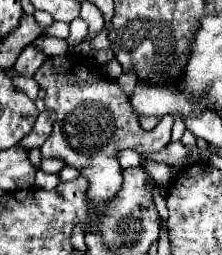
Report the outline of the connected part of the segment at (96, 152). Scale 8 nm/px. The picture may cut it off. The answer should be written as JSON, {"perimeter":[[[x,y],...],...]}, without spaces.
{"perimeter":[[[50,56],[34,74],[34,80],[40,88],[46,90],[46,110],[56,112],[52,134],[42,144],[44,158],[58,158],[66,166],[80,170],[82,176],[90,182],[92,202],[106,202],[114,198],[116,190],[122,184],[122,168],[118,154],[122,150],[134,150],[144,154],[160,152],[170,142],[172,122],[162,118],[154,130],[142,130],[140,122],[132,118],[132,106],[122,86],[116,80],[100,78],[100,72],[92,62],[80,56]]]}

